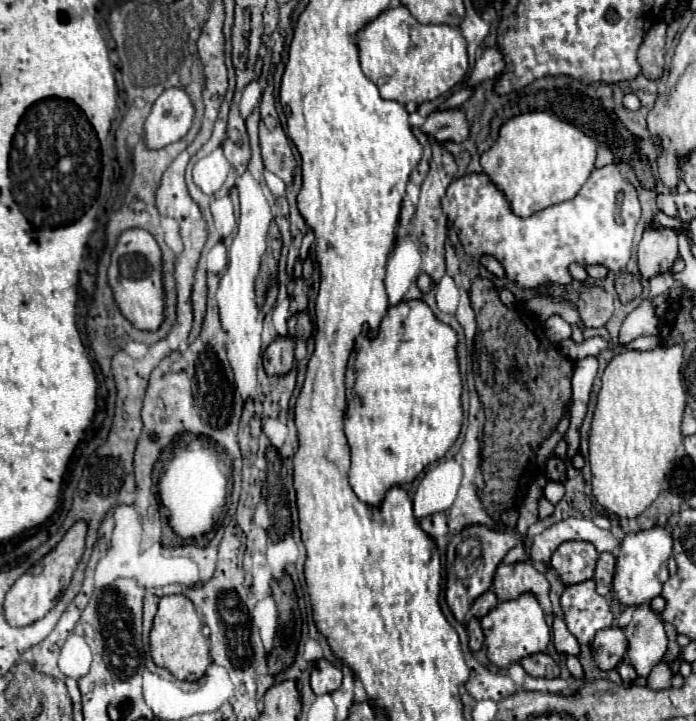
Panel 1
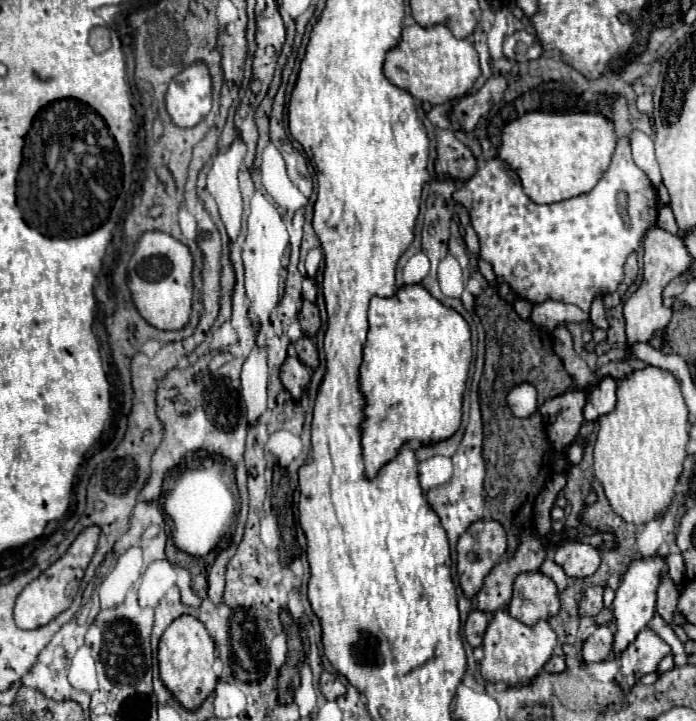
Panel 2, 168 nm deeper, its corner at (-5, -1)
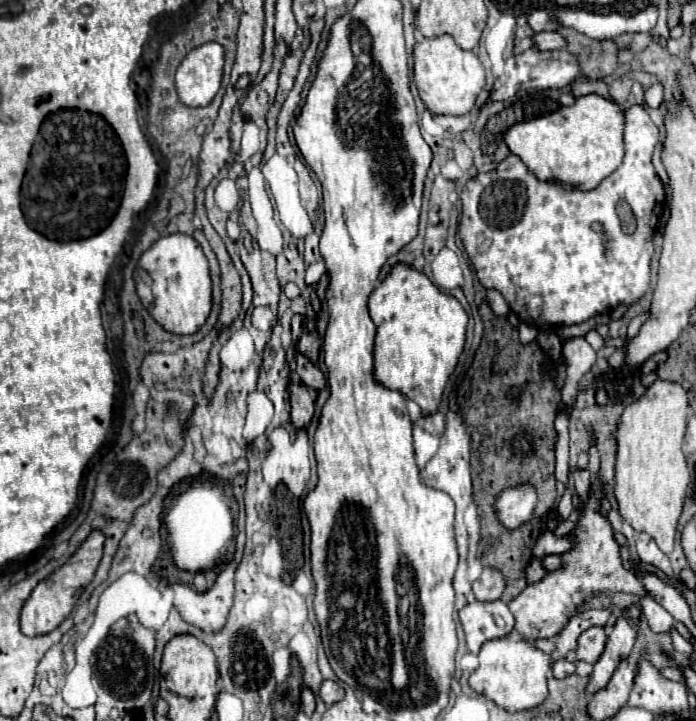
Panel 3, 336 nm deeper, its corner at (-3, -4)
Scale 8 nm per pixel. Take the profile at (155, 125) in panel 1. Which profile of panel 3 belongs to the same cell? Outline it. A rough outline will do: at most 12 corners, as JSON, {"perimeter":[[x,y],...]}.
{"perimeter":[[205,43],[177,67],[185,107],[207,107],[221,87],[223,47]]}

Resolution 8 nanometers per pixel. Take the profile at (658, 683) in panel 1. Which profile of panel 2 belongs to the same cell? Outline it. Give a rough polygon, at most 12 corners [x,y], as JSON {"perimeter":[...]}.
{"perimeter":[[667,572],[659,578],[657,612],[673,622],[677,588]]}

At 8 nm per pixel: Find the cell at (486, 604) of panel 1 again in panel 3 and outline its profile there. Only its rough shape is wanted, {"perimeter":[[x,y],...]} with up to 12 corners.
{"perimeter":[[485,567],[473,583],[477,601],[499,601],[505,591],[501,571]]}

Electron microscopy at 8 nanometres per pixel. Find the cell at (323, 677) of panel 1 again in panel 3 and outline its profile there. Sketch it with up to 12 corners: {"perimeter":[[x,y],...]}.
{"perimeter":[[323,681],[319,697],[337,703],[345,691],[337,681]]}

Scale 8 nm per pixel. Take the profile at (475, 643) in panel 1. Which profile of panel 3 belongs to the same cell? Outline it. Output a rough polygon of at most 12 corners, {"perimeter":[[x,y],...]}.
{"perimeter":[[503,601],[469,603],[459,619],[471,653],[511,633]]}

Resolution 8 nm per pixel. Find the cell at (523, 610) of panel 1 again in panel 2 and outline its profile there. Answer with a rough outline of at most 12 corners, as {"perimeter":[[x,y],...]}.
{"perimeter":[[499,610],[483,638],[481,678],[527,686],[557,636]]}

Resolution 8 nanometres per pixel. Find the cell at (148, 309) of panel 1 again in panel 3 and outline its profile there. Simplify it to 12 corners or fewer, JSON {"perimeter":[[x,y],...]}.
{"perimeter":[[189,235],[139,259],[137,295],[169,333],[211,311],[209,263]]}

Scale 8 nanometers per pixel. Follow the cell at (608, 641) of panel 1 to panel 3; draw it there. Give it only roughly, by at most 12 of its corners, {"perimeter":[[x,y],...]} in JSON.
{"perimeter":[[603,627],[581,633],[577,659],[597,663],[607,643]]}

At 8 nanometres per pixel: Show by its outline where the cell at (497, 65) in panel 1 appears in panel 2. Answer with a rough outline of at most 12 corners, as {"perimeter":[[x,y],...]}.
{"perimeter":[[527,30],[507,36],[503,50],[511,60],[543,54],[539,38]]}

